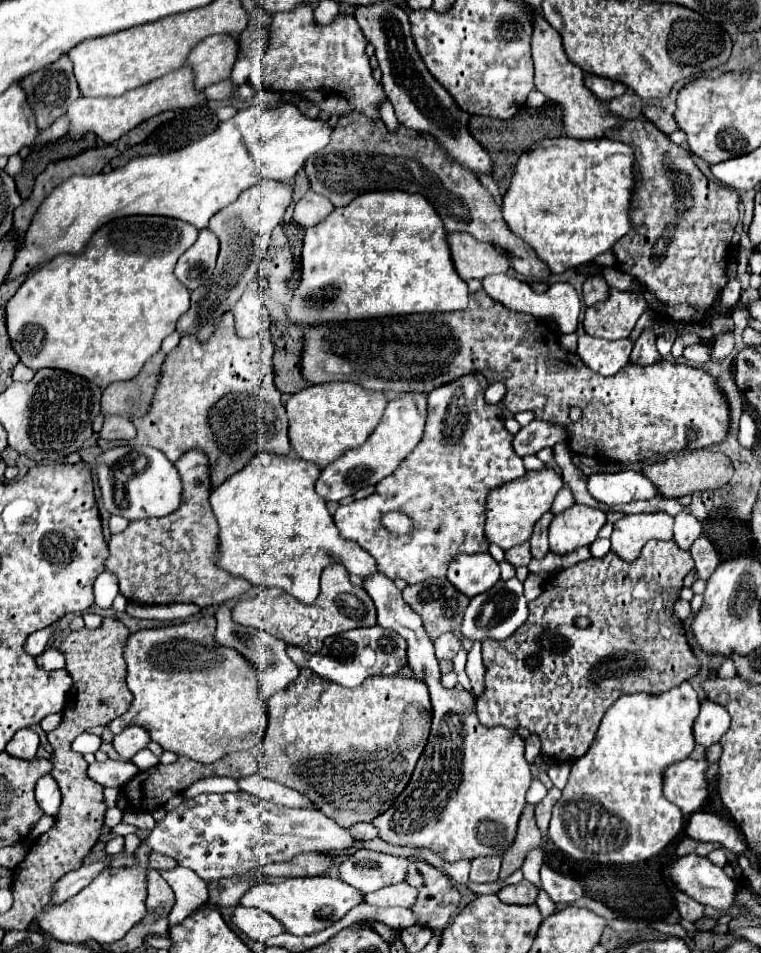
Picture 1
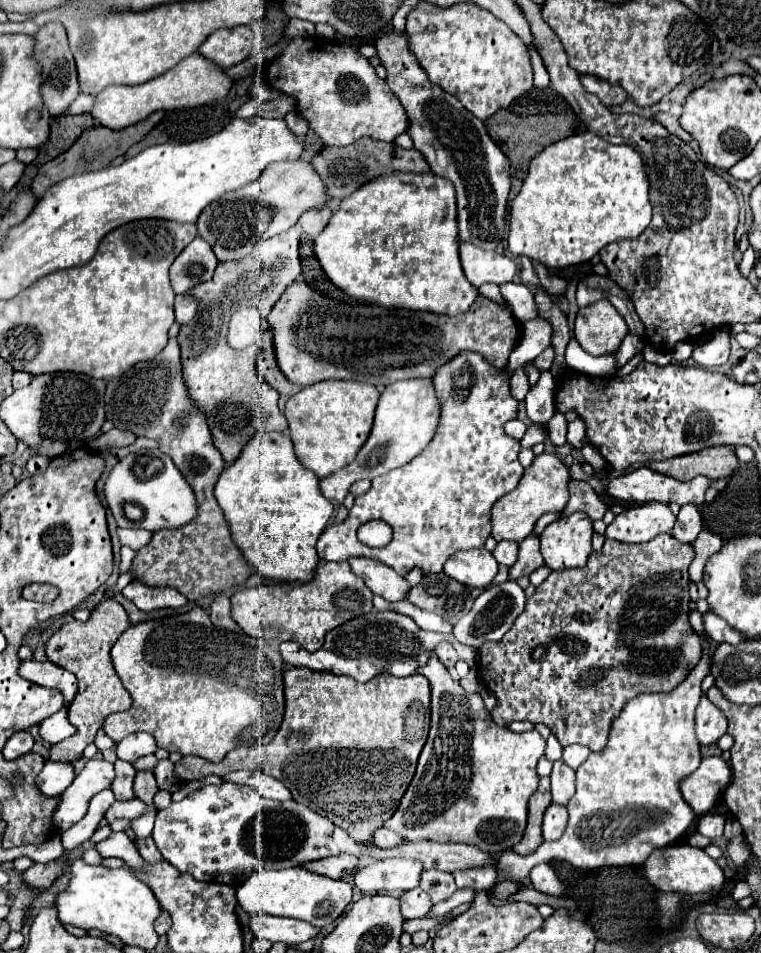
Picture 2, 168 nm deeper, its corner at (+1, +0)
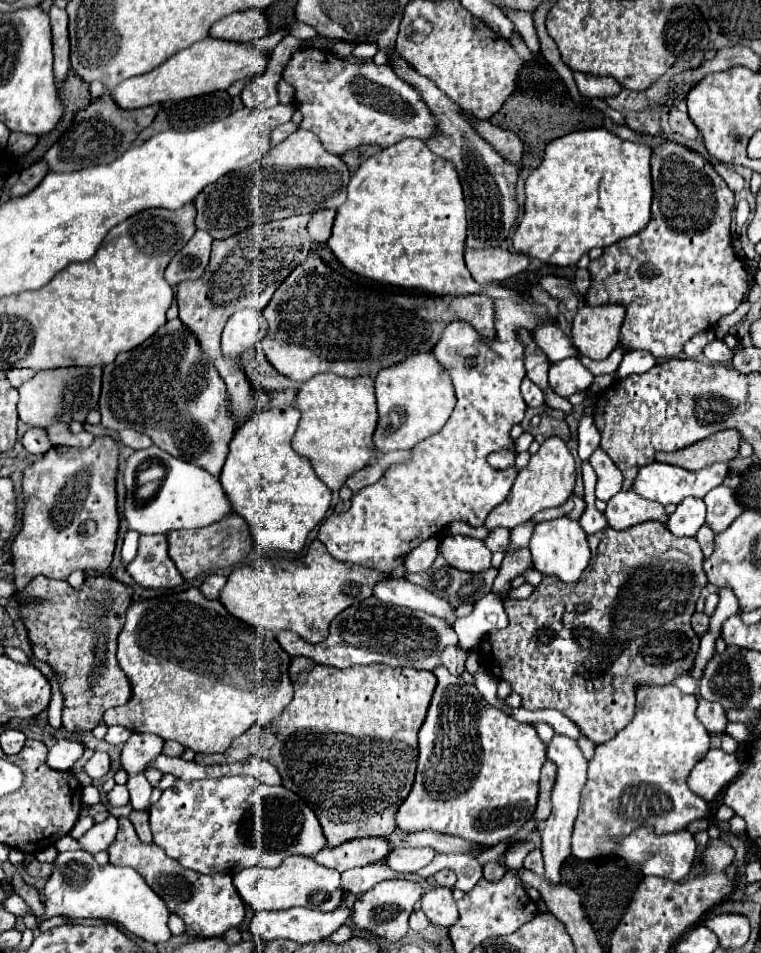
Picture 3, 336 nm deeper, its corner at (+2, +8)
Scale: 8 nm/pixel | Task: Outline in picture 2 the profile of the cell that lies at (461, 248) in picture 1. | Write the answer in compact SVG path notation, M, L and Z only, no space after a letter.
M460 243L460 261L466 279L478 287L482 283L508 283L516 275L516 263L496 251L484 251L472 243Z

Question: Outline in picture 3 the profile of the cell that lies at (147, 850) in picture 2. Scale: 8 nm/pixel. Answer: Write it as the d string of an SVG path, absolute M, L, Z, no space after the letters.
M133 809L131 815L129 815L129 819L135 825L135 831L137 831L139 839L143 843L151 843L153 837L151 837L151 829L149 829L149 813L147 811L135 811Z

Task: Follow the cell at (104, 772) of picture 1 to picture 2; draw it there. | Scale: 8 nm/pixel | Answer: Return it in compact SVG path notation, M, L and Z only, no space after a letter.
M90 759L84 765L84 769L76 775L68 791L64 791L56 811L52 813L52 825L56 827L56 833L64 833L74 823L78 823L86 815L90 799L98 791L108 789L114 777L116 777L116 771L112 763L104 759Z

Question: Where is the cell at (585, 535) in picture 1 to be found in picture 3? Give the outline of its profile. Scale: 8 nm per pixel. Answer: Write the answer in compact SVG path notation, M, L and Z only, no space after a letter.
M567 517L539 523L535 527L533 535L531 535L529 551L531 551L533 567L539 573L557 577L563 583L577 583L577 579L581 577L581 573L585 571L585 567L589 565L589 559L591 559L591 551L589 551L585 531L581 529L579 521L573 521L573 519L567 519Z

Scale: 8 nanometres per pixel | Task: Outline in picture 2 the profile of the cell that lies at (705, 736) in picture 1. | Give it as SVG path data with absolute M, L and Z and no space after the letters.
M702 695L696 707L696 737L702 745L714 745L726 733L728 719L724 713L706 697Z

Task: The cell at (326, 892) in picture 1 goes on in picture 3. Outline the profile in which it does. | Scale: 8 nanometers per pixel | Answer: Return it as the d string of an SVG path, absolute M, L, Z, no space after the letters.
M295 855L283 859L283 863L275 869L265 867L251 867L243 869L237 875L233 875L233 885L241 899L251 905L255 912L281 911L291 907L307 907L307 909L319 909L319 911L333 911L339 907L343 891L339 885L339 871L327 869L319 863L315 863L311 857Z

